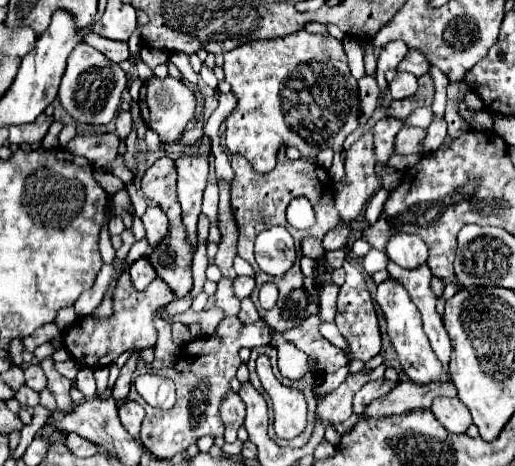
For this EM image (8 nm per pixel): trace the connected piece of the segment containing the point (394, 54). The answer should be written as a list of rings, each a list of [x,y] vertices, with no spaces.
[[[388,43],[380,57],[378,57],[378,69],[376,69],[376,79],[378,79],[378,85],[384,89],[386,87],[386,79],[384,79],[384,73],[388,69],[396,69],[396,65],[404,59],[404,55],[408,53],[408,47],[404,47],[402,43]]]

